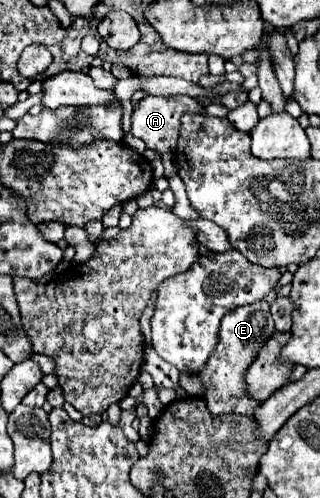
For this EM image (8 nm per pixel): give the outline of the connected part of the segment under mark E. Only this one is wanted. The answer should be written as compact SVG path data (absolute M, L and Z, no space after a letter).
M265 299L257 301L253 305L243 305L241 309L233 309L221 319L217 349L213 351L205 371L199 373L207 387L205 401L213 415L223 415L223 413L253 415L255 413L255 407L259 407L259 403L247 397L247 393L245 393L247 385L245 385L243 375L273 331L275 331L275 327L273 327L273 319L269 313L269 303Z

